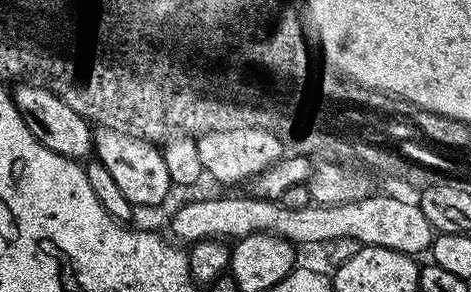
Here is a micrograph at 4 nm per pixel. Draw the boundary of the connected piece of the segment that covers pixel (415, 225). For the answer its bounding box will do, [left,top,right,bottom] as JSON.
[169,194,435,258]

